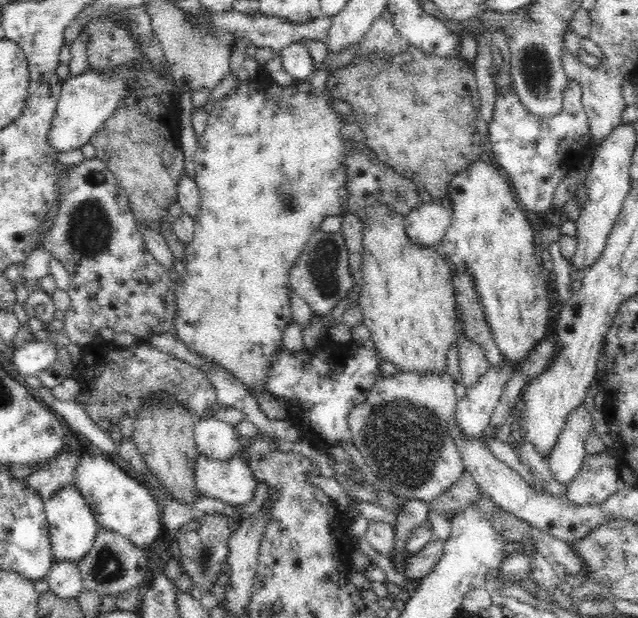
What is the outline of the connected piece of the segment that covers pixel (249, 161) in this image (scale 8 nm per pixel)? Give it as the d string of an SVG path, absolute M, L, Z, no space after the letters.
M307 80L294 81L288 87L280 87L278 83L268 83L266 91L262 95L254 95L254 91L248 89L250 85L242 82L242 85L224 101L217 102L212 111L209 111L206 127L197 139L198 149L194 151L195 182L198 184L201 195L200 213L195 220L195 234L192 241L185 244L186 257L184 265L186 271L180 275L180 281L173 283L176 297L176 317L174 317L173 329L176 338L188 346L192 352L196 352L210 360L212 364L218 364L220 368L226 369L234 374L240 382L244 383L250 391L267 391L267 369L269 363L275 358L276 352L280 351L282 345L282 334L284 328L292 323L295 310L291 306L290 298L293 293L289 284L289 271L294 262L299 258L300 252L308 241L308 238L321 229L322 220L326 217L342 216L350 212L348 207L348 190L346 189L345 160L351 153L348 140L342 138L342 127L346 123L355 121L353 114L349 117L340 116L332 110L331 97L325 90L321 95L315 95L312 83Z

